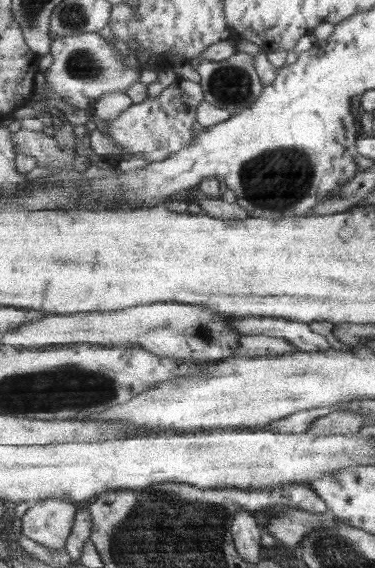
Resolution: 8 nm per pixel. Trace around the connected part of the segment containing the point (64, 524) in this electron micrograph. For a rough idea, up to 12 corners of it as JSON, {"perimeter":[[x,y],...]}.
{"perimeter":[[68,499],[35,502],[22,533],[62,550],[78,510]]}

